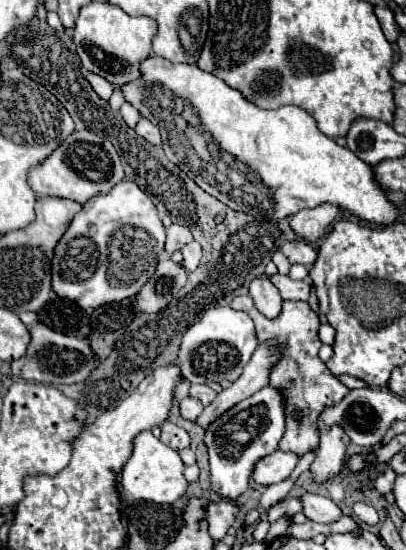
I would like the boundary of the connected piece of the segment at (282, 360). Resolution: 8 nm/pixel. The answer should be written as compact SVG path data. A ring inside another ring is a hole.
M237 295L231 301L231 307L245 311L253 319L259 343L277 339L277 343L281 345L279 361L275 363L275 369L271 369L269 381L269 385L275 385L275 389L283 389L283 397L287 397L287 429L279 441L279 449L287 453L299 453L299 457L303 457L309 451L315 451L319 447L319 415L323 413L323 409L337 405L351 391L335 375L329 373L329 369L317 355L321 347L321 341L317 337L317 313L309 307L307 301L283 301L279 317L267 319L255 309L253 299L249 295Z

